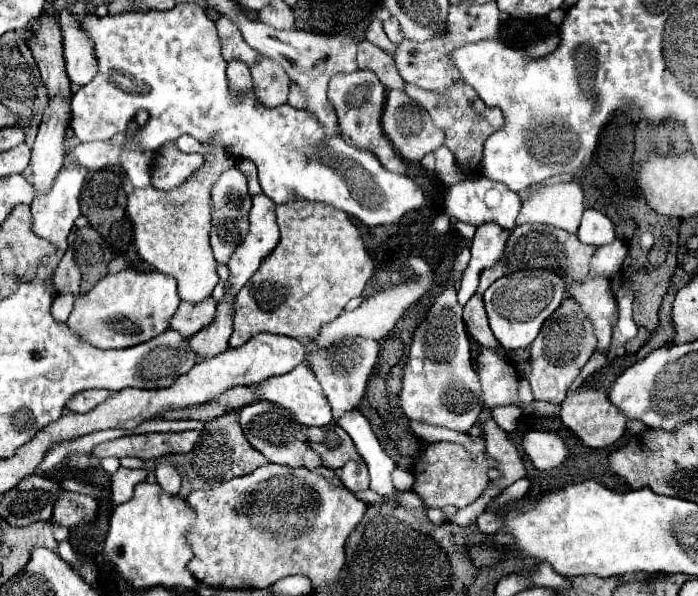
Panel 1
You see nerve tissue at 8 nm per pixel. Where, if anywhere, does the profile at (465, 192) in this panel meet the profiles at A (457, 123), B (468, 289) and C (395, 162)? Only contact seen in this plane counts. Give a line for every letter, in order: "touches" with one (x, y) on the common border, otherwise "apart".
A: touches (472, 176)
B: touches (494, 223)
C: apart

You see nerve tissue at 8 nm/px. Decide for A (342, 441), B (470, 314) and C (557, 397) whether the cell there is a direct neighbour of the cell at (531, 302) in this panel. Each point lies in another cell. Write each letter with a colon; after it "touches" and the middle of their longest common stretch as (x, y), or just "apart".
A: apart
B: touches (491, 328)
C: touches (546, 319)

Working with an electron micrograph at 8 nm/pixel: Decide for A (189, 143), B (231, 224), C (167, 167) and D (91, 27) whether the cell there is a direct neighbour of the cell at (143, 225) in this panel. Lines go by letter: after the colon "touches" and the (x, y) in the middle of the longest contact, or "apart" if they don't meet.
A: touches (207, 147)
B: touches (211, 212)
C: touches (182, 183)
D: touches (223, 146)

